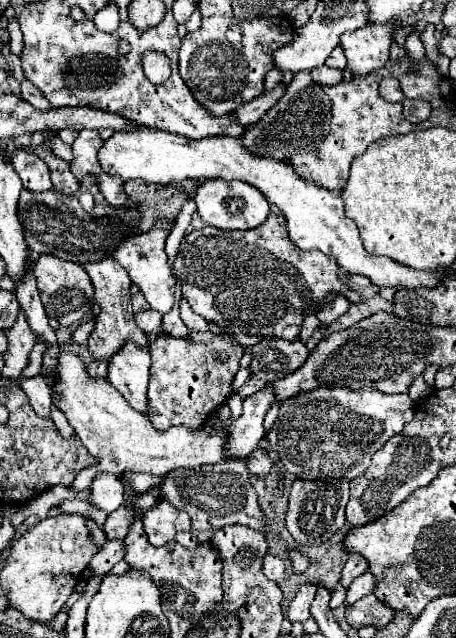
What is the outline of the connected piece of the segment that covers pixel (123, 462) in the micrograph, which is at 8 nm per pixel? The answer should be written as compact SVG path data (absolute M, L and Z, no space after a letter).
M60 353L58 357L56 391L62 395L62 413L74 427L88 453L98 459L96 465L86 467L76 475L72 487L68 487L70 491L88 489L96 471L108 471L114 475L120 475L122 471L166 475L178 467L192 469L196 465L220 463L222 459L228 459L226 443L230 437L230 425L224 425L218 431L214 431L210 425L202 425L196 431L182 425L158 431L152 427L150 419L144 413L134 411L106 379L90 379L82 359L74 353Z

